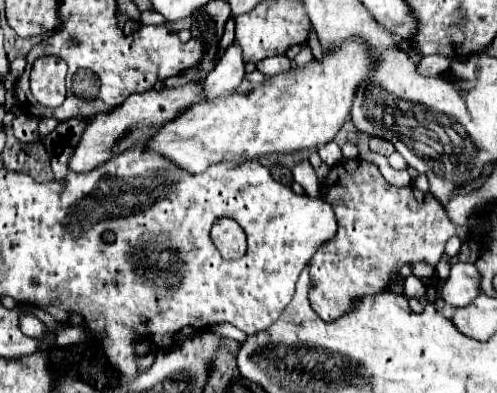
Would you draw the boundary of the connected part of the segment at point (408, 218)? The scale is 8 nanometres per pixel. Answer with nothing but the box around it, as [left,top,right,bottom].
[308,154,468,320]

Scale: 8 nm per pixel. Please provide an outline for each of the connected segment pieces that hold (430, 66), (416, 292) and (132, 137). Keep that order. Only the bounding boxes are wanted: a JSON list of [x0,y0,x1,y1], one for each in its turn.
[[416,56,450,76],[404,276,426,298],[70,82,200,172]]

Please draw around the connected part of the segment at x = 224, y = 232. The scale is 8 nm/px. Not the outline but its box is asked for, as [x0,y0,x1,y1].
[212,218,246,258]

